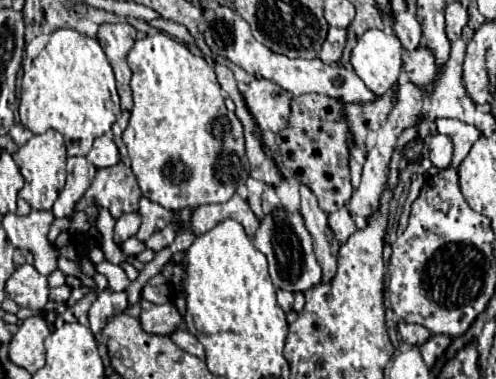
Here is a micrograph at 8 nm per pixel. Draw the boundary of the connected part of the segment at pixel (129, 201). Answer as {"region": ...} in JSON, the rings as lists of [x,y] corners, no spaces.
{"region":[[[118,163],[116,167],[98,171],[80,203],[76,203],[76,209],[86,211],[88,217],[94,221],[96,209],[104,207],[112,213],[114,219],[118,219],[124,211],[136,211],[140,197],[142,193],[136,177],[132,175],[132,169],[124,163]]]}

